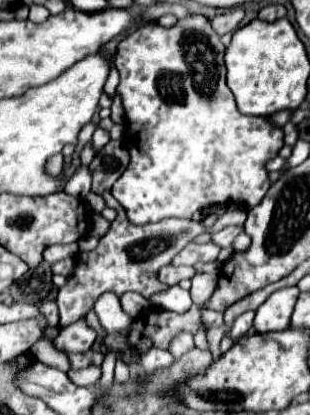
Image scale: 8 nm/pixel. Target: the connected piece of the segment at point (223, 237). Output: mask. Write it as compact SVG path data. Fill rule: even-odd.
M225 227L217 233L211 233L211 241L219 247L231 247L233 245L233 239L243 231L243 227Z

